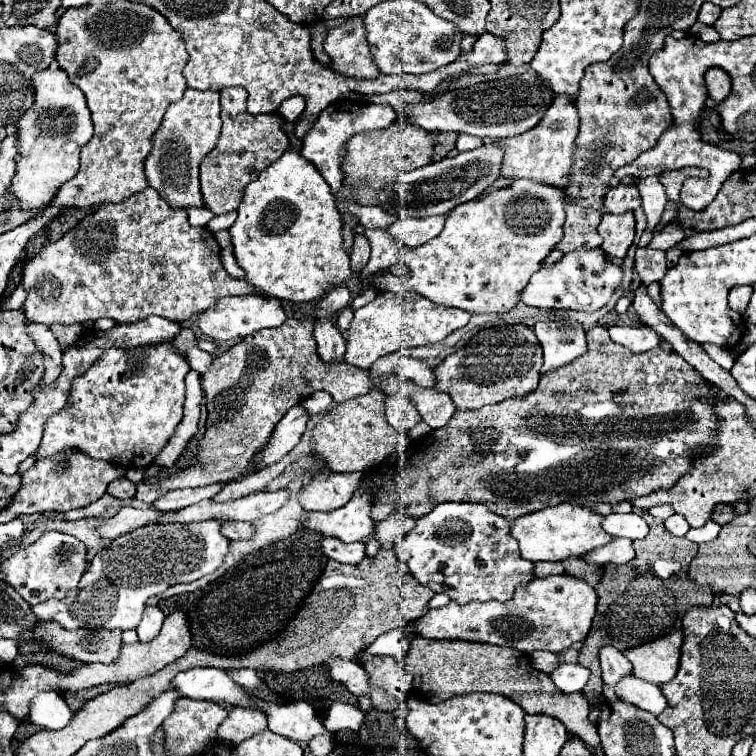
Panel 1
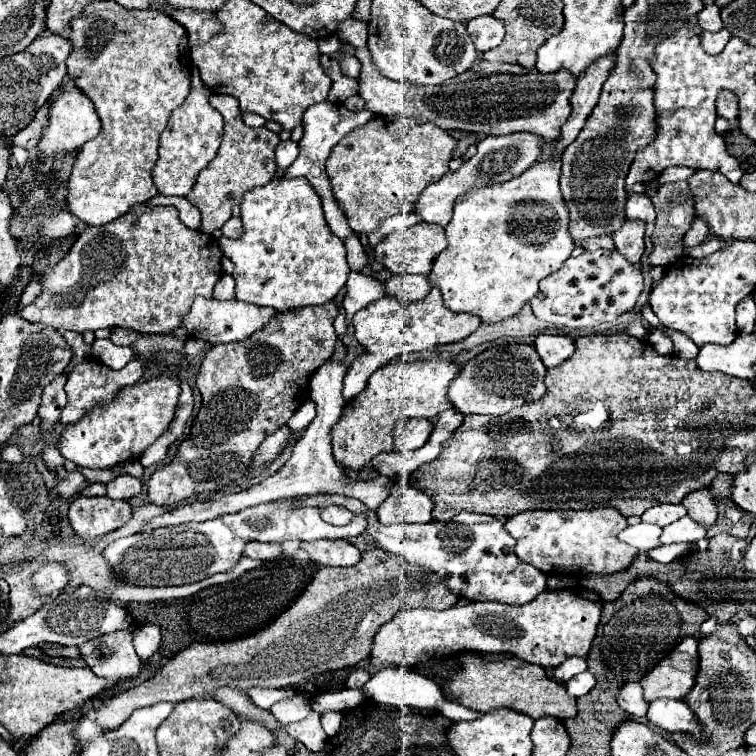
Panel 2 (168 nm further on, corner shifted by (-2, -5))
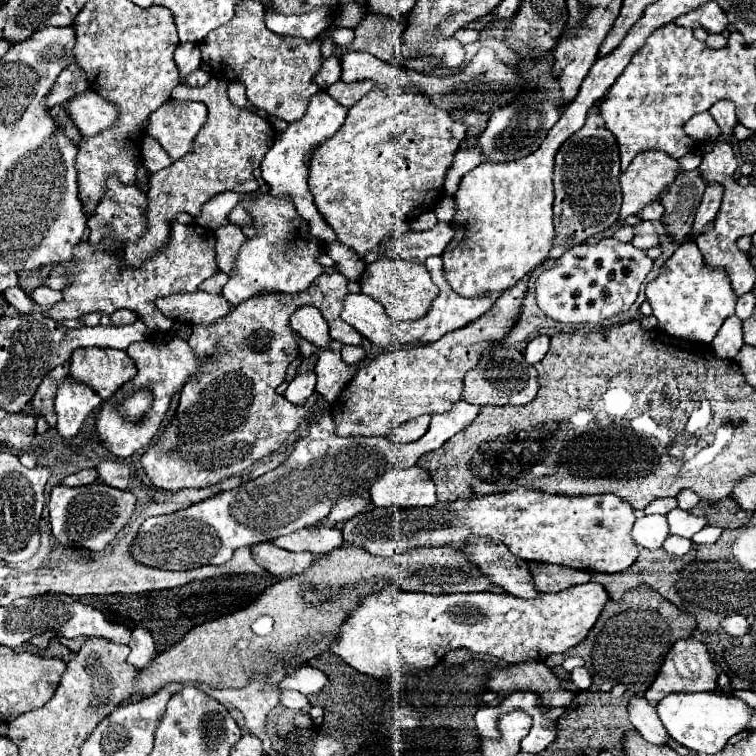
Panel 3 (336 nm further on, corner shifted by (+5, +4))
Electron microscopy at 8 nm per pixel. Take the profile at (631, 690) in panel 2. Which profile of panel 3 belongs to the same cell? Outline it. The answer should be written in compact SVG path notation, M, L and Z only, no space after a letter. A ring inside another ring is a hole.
M631 695L629 697L629 719L633 727L643 735L645 741L653 745L665 745L669 739L669 733L665 731L663 723L657 717L657 711L643 695Z

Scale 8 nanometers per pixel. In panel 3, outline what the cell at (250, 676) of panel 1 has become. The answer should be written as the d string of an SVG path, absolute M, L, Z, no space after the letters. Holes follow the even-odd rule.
M279 691L279 703L297 711L305 711L309 707L309 699L297 691Z

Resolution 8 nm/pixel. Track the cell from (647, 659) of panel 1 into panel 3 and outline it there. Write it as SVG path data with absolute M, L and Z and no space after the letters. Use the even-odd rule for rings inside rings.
M687 637L687 639L679 639L669 649L655 681L645 691L645 699L657 705L659 699L663 699L667 693L695 693L695 691L715 691L715 689L717 689L717 671L713 669L705 645L695 637Z

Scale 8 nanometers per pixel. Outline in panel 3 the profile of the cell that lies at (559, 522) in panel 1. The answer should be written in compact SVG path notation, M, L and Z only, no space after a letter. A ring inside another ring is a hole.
M509 491L505 495L485 495L483 499L457 501L449 505L417 509L371 509L349 519L343 527L347 545L367 547L373 555L399 555L401 551L421 545L463 543L469 535L491 535L501 539L509 551L527 561L557 563L581 571L619 573L631 567L639 555L639 547L629 539L635 515L629 503L617 495L585 495L559 497L539 491Z

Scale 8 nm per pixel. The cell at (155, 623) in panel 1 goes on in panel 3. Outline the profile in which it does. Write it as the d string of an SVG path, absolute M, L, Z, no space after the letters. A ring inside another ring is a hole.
M137 627L137 629L133 629L129 647L131 647L131 653L129 653L127 659L129 659L129 663L135 665L137 669L147 667L147 665L153 661L153 657L155 657L153 637L151 637L149 629L145 629L145 627Z

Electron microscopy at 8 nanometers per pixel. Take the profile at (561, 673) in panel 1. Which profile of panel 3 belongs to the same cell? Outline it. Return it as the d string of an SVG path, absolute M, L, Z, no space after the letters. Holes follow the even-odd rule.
M575 667L575 669L571 671L571 681L573 681L573 685L575 685L579 691L585 691L585 689L589 689L589 685L591 685L591 675L587 673L585 667Z

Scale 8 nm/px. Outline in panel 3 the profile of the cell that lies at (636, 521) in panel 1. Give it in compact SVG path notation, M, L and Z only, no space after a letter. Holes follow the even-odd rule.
M645 515L637 519L631 529L631 539L639 547L647 547L647 549L661 547L667 535L669 535L669 525L663 515Z

